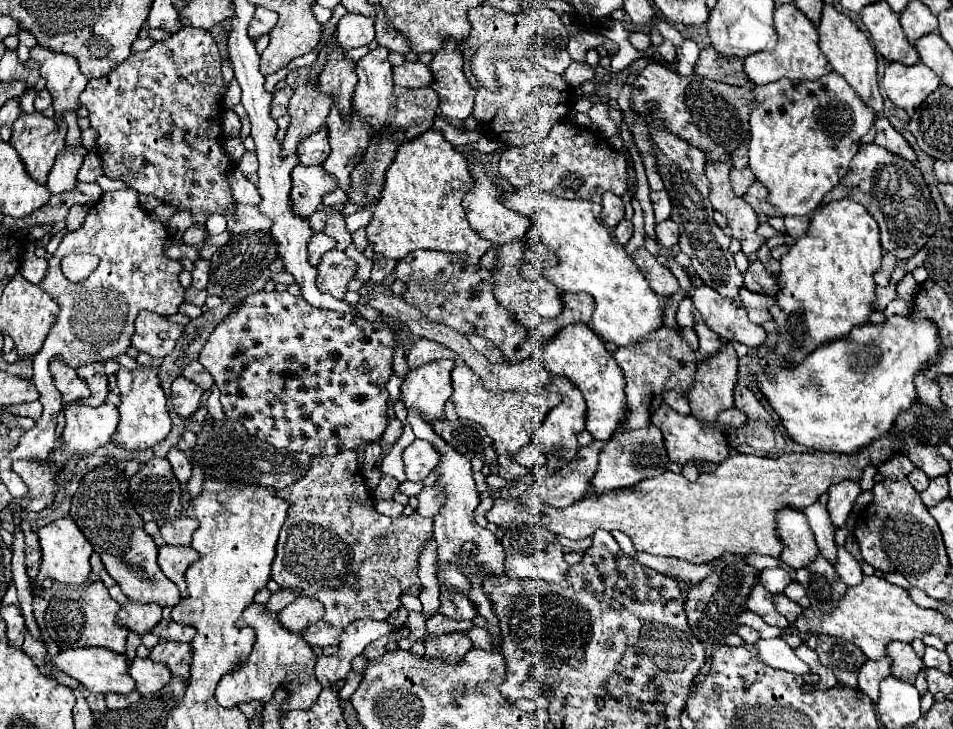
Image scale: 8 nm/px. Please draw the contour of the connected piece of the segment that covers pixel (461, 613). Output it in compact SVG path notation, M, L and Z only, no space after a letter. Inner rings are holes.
M447 562L437 570L437 580L441 590L439 612L453 620L473 620L477 616L477 610L469 600L469 578L461 574L453 562Z

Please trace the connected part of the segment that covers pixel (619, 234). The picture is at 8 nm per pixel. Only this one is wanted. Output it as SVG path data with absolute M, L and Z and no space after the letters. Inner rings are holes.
M621 220L617 224L617 228L615 228L617 242L623 244L623 246L627 246L627 242L631 240L631 236L633 236L633 224L631 224L631 220Z

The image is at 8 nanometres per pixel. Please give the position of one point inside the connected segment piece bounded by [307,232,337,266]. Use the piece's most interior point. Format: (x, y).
(320, 243)

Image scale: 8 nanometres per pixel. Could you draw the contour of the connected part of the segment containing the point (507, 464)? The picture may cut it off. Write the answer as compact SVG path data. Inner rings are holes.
M489 362L489 374L487 376L477 376L467 364L455 364L451 378L453 378L453 396L451 400L455 402L457 414L461 418L479 422L487 434L493 438L495 444L495 452L497 452L497 462L499 462L499 474L505 480L513 480L513 478L521 478L525 476L527 468L517 464L513 460L513 456L519 452L519 448L523 448L525 444L529 444L533 440L533 434L541 428L541 422L545 422L549 410L553 410L553 406L557 406L557 402L561 402L561 396L557 392L549 392L549 390L541 390L541 392L531 392L531 394L515 394L515 392L497 392L491 394L493 374L490 377L490 368L494 368L493 362Z

